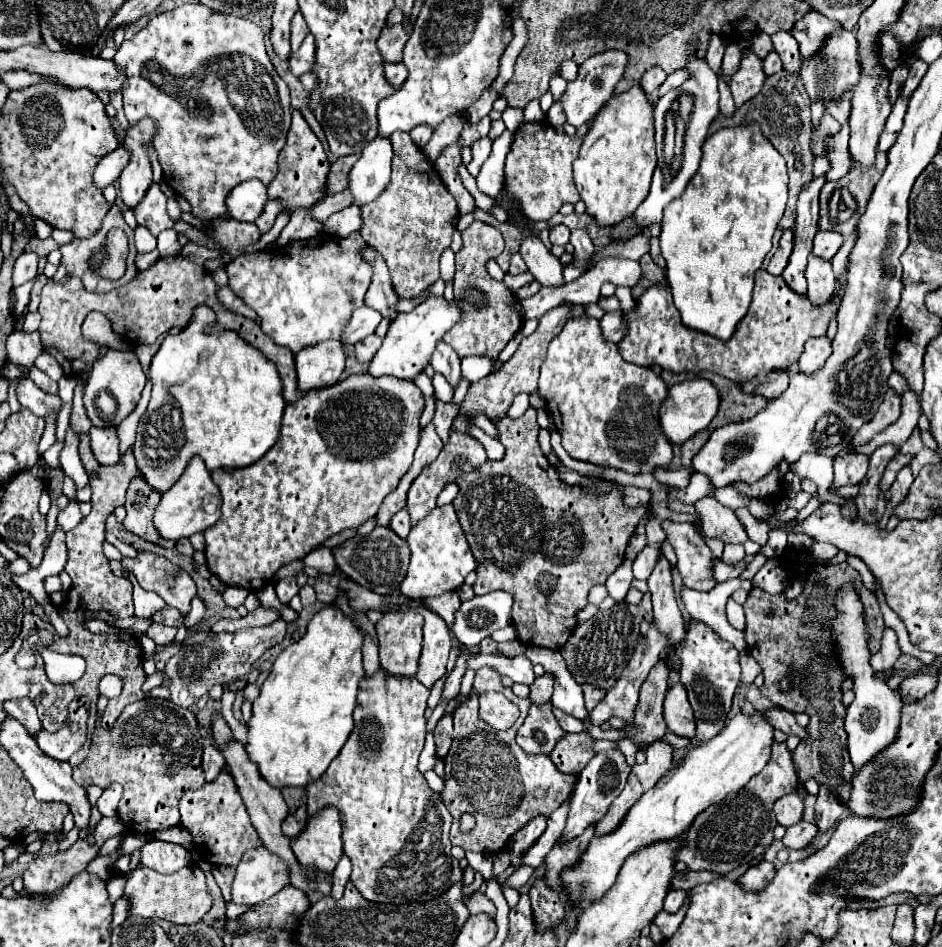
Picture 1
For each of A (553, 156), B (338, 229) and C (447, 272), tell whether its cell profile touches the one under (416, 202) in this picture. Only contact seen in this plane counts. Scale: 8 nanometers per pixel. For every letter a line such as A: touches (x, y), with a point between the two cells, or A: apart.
A: apart
B: touches (360, 220)
C: touches (439, 259)

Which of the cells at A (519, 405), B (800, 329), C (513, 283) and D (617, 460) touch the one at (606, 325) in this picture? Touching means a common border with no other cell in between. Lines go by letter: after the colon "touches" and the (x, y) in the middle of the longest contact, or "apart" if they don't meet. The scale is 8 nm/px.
A: apart
B: touches (624, 326)
C: apart
D: touches (602, 335)

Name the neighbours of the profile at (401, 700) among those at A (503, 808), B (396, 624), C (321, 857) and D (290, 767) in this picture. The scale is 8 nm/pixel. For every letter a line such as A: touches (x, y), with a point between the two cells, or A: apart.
A: touches (449, 814)
B: touches (397, 675)
C: touches (340, 821)
D: touches (348, 736)

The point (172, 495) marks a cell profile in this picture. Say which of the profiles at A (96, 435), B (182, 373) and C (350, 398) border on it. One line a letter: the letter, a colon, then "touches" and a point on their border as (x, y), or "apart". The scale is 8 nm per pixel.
A: apart
B: touches (185, 468)
C: touches (221, 500)

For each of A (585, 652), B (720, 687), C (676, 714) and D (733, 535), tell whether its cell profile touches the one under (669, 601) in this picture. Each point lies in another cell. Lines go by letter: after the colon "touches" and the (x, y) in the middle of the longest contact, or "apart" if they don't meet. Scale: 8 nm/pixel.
A: touches (651, 604)
B: touches (683, 639)
C: apart
D: apart

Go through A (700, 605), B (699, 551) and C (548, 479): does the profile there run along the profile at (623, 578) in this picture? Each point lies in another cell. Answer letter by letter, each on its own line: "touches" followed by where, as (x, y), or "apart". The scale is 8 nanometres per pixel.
A: apart
B: apart
C: touches (613, 571)

